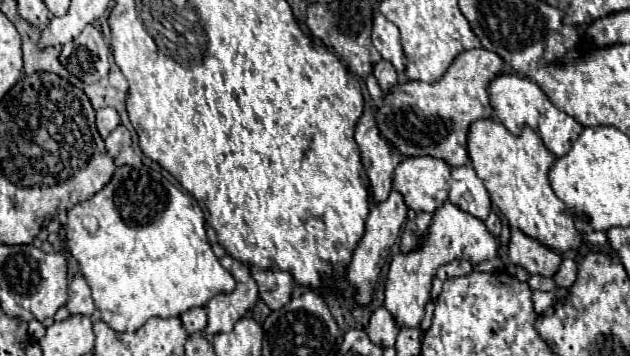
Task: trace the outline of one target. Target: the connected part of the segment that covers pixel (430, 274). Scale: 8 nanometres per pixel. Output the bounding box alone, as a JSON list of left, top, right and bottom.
[385,200,499,326]

